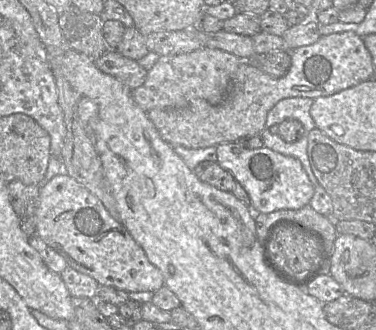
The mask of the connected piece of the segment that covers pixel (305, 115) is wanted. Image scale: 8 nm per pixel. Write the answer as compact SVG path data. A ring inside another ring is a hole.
M290 97L280 100L269 112L266 119L266 128L279 125L286 119L300 121L308 133L316 128L311 117L310 108L314 100L311 98Z

